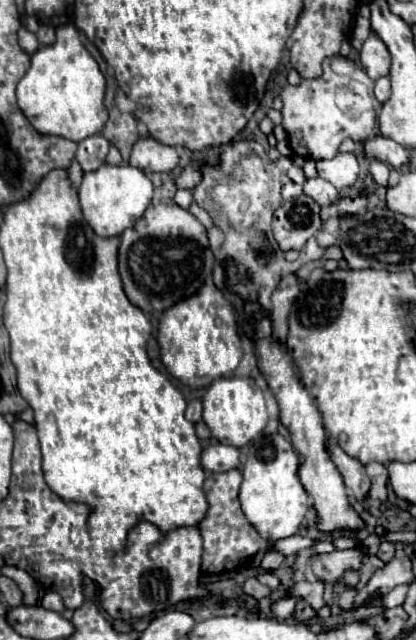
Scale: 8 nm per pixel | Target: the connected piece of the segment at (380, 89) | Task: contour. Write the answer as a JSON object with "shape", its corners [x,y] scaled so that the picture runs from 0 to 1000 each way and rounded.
{"shape":[[[930,119],[906,122],[906,125],[901,125],[901,153],[906,153],[911,159],[925,159],[935,147],[940,147],[940,138],[935,138],[935,122],[930,122]]]}

